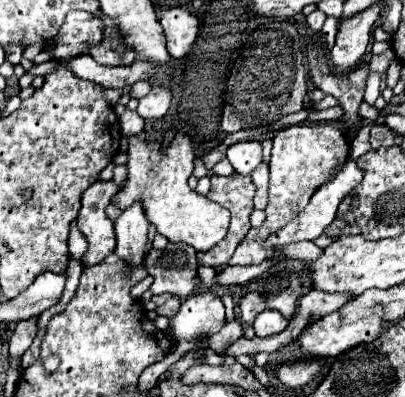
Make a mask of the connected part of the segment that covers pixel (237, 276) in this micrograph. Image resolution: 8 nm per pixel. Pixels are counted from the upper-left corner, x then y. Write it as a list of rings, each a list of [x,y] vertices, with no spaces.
[[[277,256],[273,260],[263,260],[257,266],[227,266],[221,274],[217,274],[217,284],[221,286],[231,286],[231,284],[243,284],[249,282],[257,276],[261,276],[263,272],[267,272],[269,268],[273,268],[275,264],[281,264],[285,258]]]

